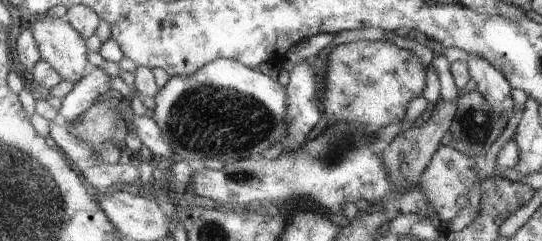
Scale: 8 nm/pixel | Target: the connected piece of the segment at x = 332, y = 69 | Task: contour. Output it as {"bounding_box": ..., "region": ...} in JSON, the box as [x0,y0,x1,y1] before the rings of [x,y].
{"bounding_box":[322,40,426,132],"region":[[[386,40],[358,41],[336,45],[322,55],[324,94],[322,110],[327,126],[334,124],[356,124],[364,126],[368,132],[376,131],[393,123],[400,123],[406,116],[408,102],[422,97],[426,88],[426,66],[412,50],[399,48]]]}

